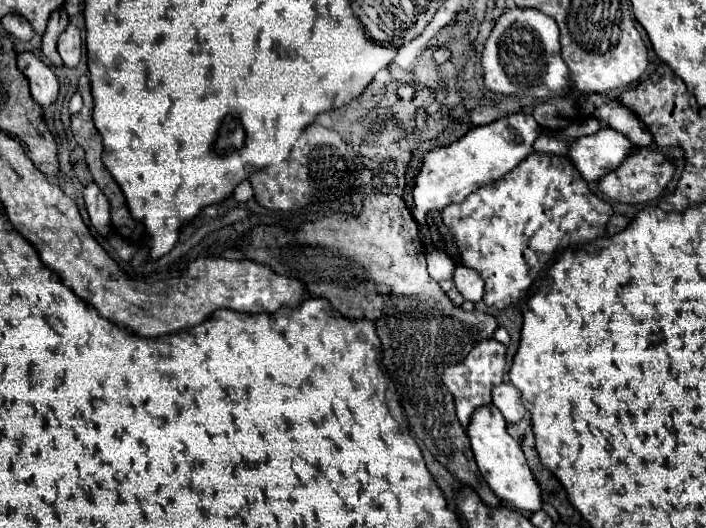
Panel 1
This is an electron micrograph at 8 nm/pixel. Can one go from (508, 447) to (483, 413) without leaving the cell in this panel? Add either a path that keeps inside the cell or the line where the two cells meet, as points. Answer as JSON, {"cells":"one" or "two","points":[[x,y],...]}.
{"cells":"one","points":[[498,443],[484,431]]}

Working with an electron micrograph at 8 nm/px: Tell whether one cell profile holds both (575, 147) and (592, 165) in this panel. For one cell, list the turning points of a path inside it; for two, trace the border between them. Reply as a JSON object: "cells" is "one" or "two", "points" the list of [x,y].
{"cells":"one","points":[[582,160]]}

